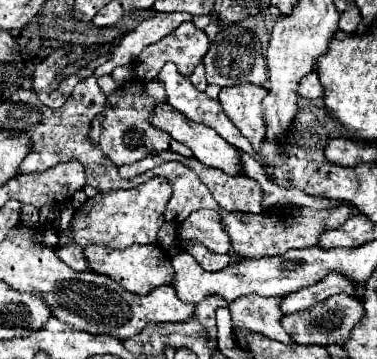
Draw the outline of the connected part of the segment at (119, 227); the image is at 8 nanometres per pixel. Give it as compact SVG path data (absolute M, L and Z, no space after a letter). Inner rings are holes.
M151 178L145 184L129 190L109 190L109 192L99 192L95 198L89 198L73 216L71 222L71 234L79 246L89 246L89 244L105 244L109 248L125 248L131 244L155 244L157 234L161 226L165 224L165 206L173 194L171 184L165 178Z

